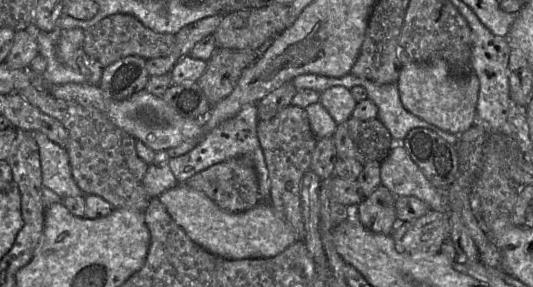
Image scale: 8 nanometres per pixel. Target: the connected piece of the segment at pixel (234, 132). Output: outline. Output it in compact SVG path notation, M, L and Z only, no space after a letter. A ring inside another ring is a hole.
M248 104L236 116L224 121L203 135L191 151L179 157L168 158L169 166L178 183L185 182L194 174L219 163L219 161L243 157L252 162L256 171L260 202L268 202L270 198L270 180L264 154L257 135L258 121L257 104Z

